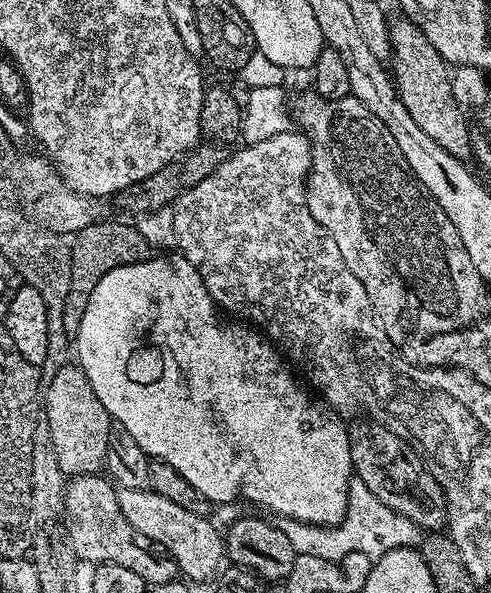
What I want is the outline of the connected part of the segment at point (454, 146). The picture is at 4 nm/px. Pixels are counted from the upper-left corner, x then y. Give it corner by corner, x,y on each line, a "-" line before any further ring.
399,17
399,20
390,24
391,29
391,57
390,66
393,68
395,91
399,94
401,105
409,109
409,117
417,121
441,149
453,153
453,157
461,160
468,158
471,147
467,144
467,119
464,108
454,99
449,74
449,64
433,49
429,37
423,35
412,19

